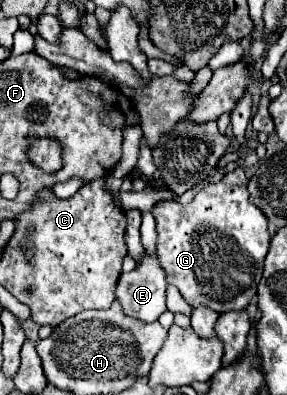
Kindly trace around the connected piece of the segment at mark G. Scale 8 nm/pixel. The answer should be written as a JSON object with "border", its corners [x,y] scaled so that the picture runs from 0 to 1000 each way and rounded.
{"border":[[[854,430],[791,435],[756,466],[700,481],[659,516],[610,506],[547,511],[533,547],[554,587],[547,653],[582,694],[582,714],[617,724],[672,780],[721,775],[756,795],[854,785],[895,744],[944,608],[923,542],[868,506]]]}

